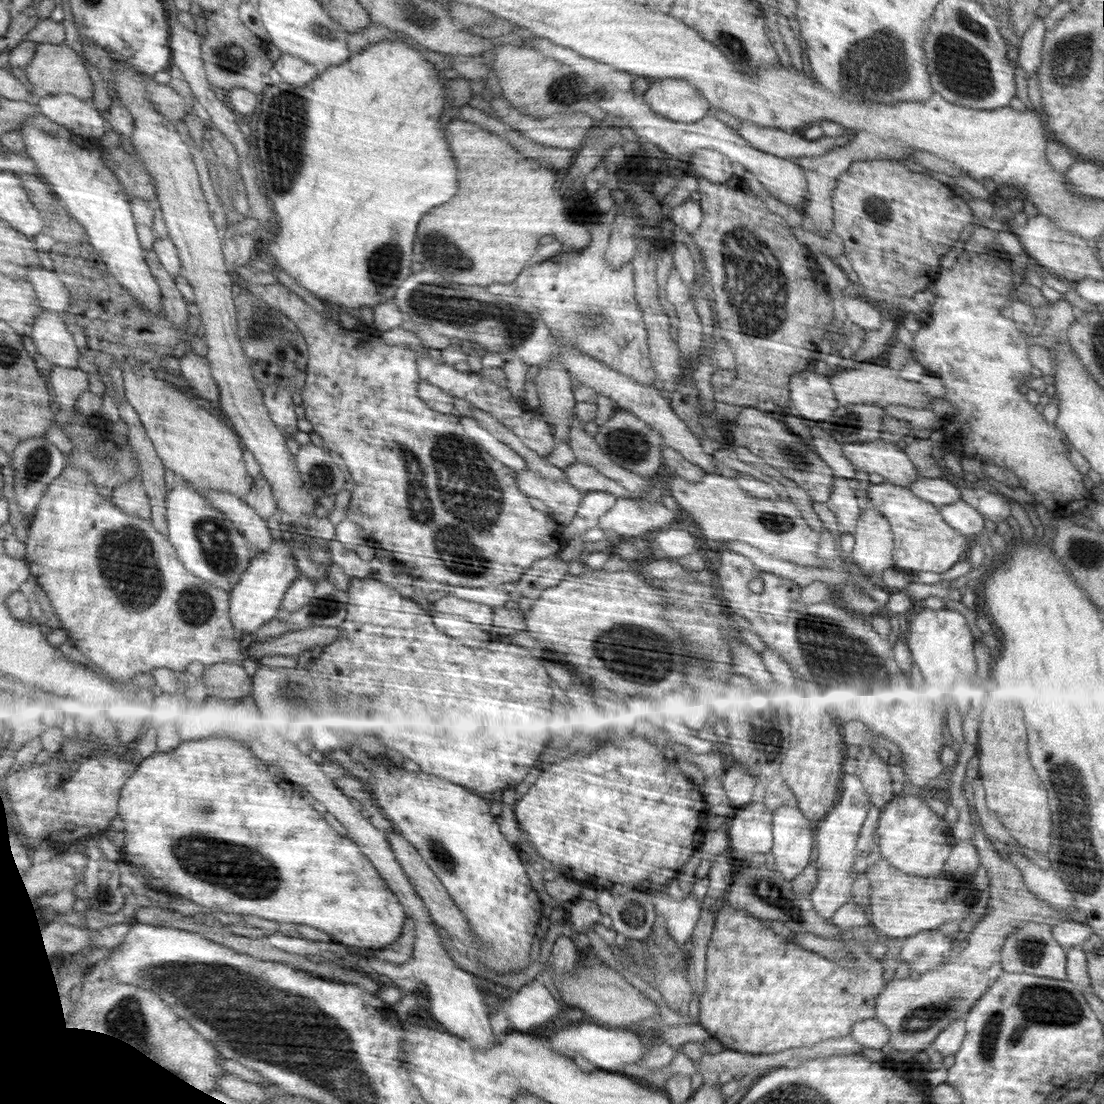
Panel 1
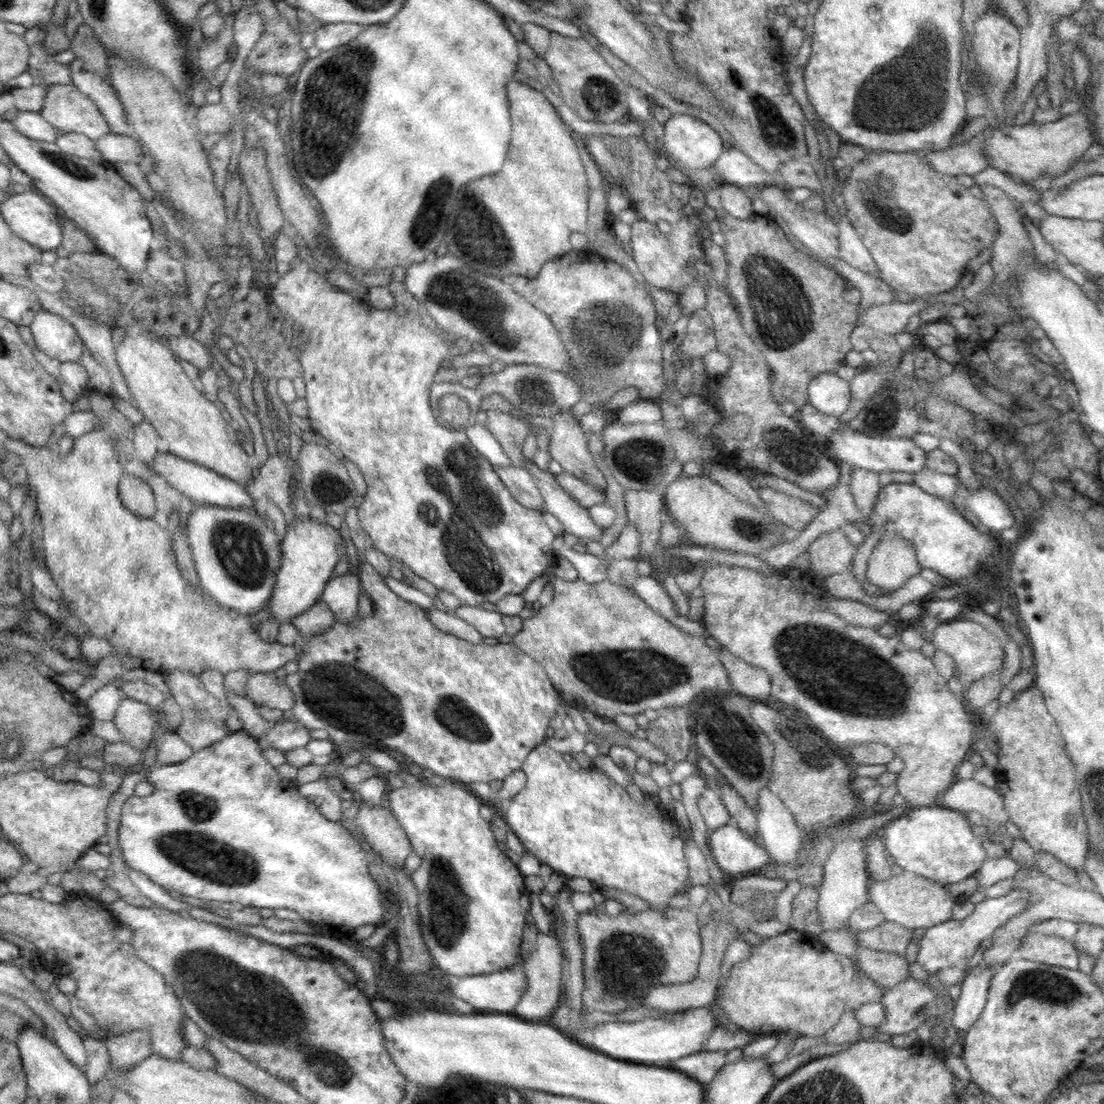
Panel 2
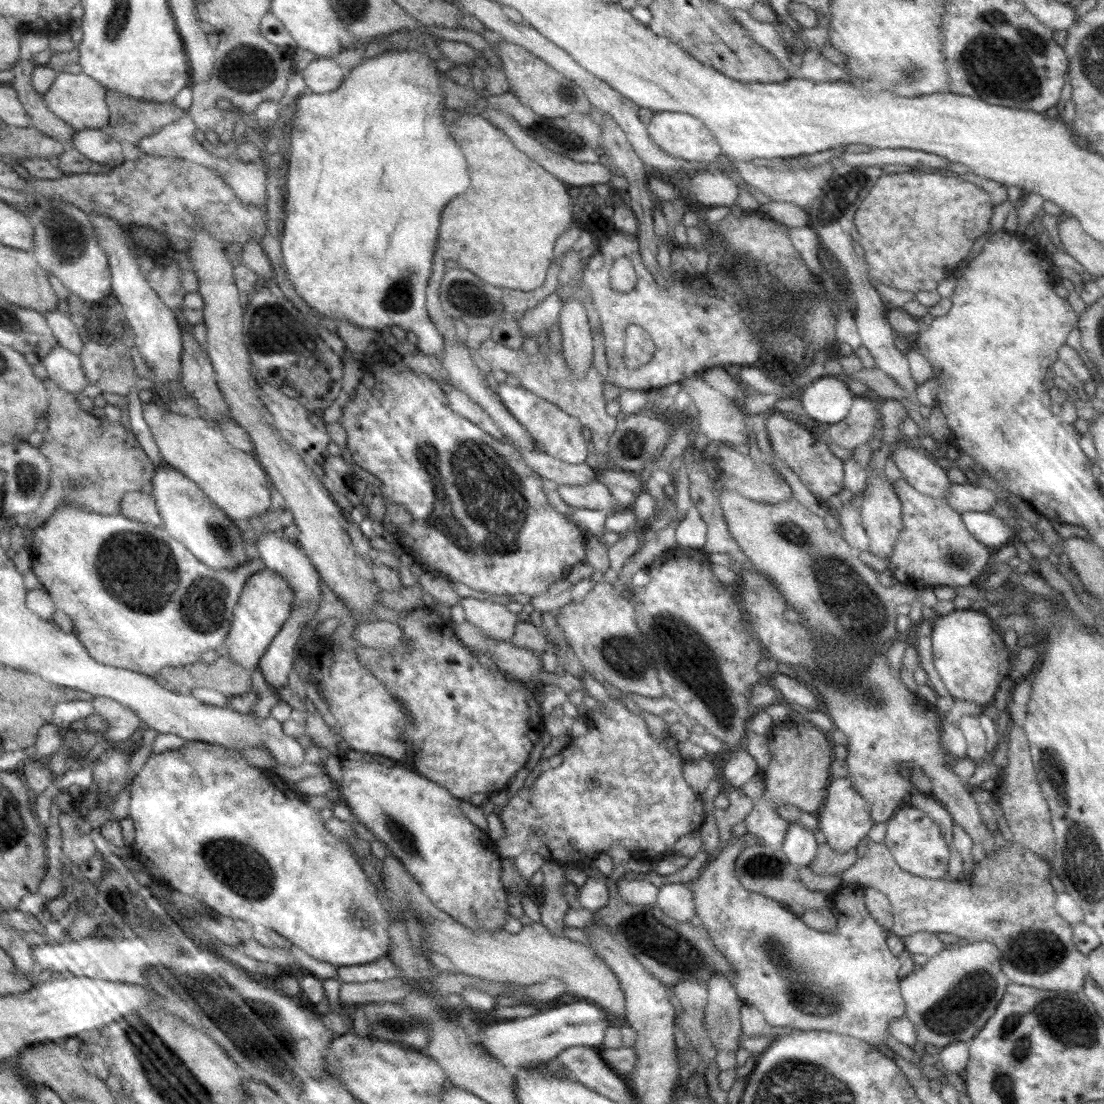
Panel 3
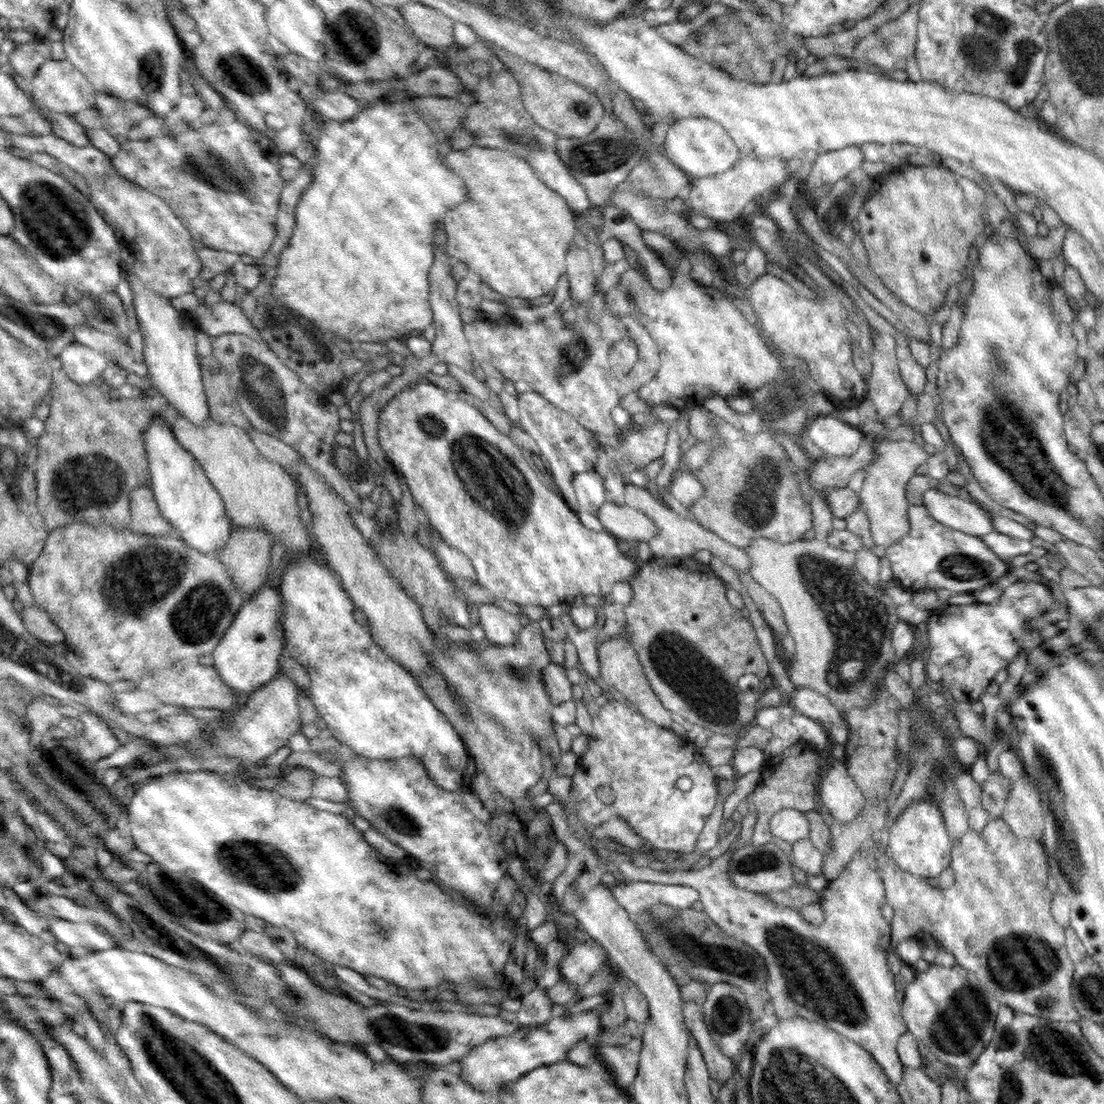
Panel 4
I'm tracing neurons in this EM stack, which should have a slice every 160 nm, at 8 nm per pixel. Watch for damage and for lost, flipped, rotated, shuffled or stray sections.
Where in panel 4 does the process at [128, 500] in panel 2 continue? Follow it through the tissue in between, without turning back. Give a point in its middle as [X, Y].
[143, 516]

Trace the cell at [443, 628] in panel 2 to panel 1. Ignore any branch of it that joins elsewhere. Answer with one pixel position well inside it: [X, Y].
[456, 627]

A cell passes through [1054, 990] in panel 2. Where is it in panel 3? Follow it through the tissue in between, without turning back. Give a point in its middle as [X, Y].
[1042, 1051]

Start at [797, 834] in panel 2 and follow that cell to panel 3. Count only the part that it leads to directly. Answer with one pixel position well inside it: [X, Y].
[798, 844]

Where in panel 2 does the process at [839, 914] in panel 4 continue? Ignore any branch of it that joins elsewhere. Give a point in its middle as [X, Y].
[787, 983]

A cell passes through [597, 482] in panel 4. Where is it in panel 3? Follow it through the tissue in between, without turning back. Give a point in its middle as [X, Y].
[547, 467]

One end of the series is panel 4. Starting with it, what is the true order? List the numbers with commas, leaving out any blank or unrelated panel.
4, 3, 1, 2

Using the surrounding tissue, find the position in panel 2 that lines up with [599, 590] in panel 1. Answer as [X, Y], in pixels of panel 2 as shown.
[589, 607]

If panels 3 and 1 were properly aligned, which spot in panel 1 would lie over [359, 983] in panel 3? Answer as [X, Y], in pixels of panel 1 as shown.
[394, 971]

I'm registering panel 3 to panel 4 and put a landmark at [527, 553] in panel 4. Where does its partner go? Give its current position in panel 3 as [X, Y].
[517, 549]

